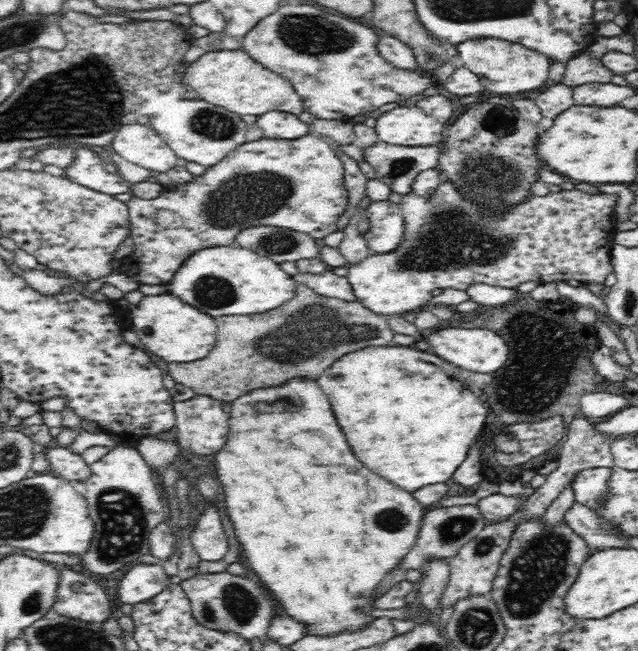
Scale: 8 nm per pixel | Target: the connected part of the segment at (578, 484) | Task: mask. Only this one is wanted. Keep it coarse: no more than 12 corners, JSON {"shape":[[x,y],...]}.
{"shape":[[610,468],[583,470],[569,485],[574,502],[592,508]]}

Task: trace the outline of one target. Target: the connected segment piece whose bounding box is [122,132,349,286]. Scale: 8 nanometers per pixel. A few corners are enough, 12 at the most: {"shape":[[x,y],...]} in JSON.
{"shape":[[330,141],[245,142],[126,204],[122,265],[165,285],[248,226],[324,239],[349,204]]}

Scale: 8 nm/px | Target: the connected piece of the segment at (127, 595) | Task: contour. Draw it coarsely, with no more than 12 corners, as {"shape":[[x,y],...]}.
{"shape":[[161,564],[132,565],[118,582],[135,605],[172,585]]}

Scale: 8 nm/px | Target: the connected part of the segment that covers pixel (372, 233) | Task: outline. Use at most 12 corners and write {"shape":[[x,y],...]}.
{"shape":[[390,201],[366,209],[371,226],[362,236],[372,254],[402,246],[405,222]]}

